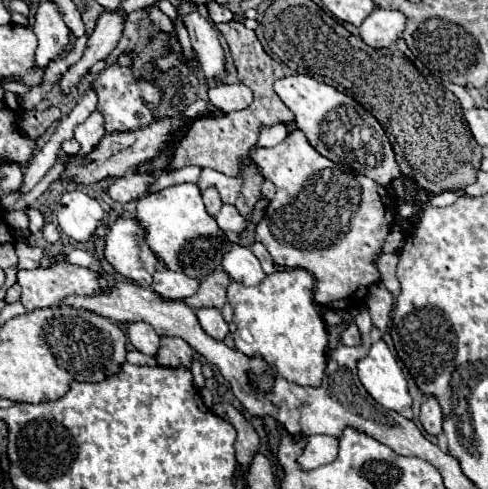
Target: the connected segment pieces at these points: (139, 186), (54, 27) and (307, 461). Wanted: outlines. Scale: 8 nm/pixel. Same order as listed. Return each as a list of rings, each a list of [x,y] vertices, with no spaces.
[[[131,173],[131,175],[125,175],[125,177],[119,177],[113,181],[113,185],[109,187],[109,197],[113,201],[119,201],[119,203],[129,203],[129,201],[135,201],[139,197],[145,195],[147,187],[155,181],[153,175],[149,173]]]
[[[43,1],[37,5],[33,31],[39,39],[35,65],[45,67],[53,57],[61,55],[69,45],[69,27],[63,21],[63,13],[55,1]]]
[[[309,435],[307,447],[299,457],[299,465],[303,469],[315,469],[333,461],[337,457],[337,445],[339,441],[331,435]]]

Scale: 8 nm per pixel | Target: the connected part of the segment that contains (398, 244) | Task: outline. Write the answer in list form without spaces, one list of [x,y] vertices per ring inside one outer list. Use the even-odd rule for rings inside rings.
[[[391,231],[391,233],[387,235],[387,239],[385,239],[383,247],[381,247],[381,253],[387,253],[387,251],[399,251],[399,249],[403,247],[403,241],[405,241],[403,233]]]

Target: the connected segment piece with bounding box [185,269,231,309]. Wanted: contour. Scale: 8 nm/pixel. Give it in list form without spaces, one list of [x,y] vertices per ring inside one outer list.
[[[215,269],[199,285],[199,293],[187,297],[185,303],[189,307],[195,307],[195,309],[201,309],[201,307],[217,307],[217,309],[221,309],[227,303],[227,287],[229,287],[229,283],[231,283],[229,275],[225,271],[221,271],[221,269]]]

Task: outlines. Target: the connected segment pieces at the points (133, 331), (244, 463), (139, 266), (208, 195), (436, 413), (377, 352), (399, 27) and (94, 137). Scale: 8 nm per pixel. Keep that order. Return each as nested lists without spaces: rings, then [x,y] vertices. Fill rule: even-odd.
[[[129,323],[127,337],[129,337],[131,345],[145,355],[155,355],[157,347],[159,347],[159,335],[153,331],[153,327],[149,323]]]
[[[219,403],[213,407],[213,413],[217,413],[221,419],[229,421],[235,431],[237,431],[237,439],[235,439],[235,455],[237,461],[241,465],[241,469],[245,471],[249,467],[249,461],[253,459],[253,455],[259,449],[259,435],[255,433],[255,429],[251,427],[251,423],[229,403]]]
[[[117,219],[109,227],[103,255],[125,279],[141,287],[151,285],[157,259],[145,245],[143,229],[137,219]]]
[[[214,187],[206,189],[202,193],[202,199],[205,207],[207,207],[207,213],[209,215],[215,215],[217,211],[220,211],[222,207],[222,201],[220,200],[218,191]]]
[[[429,397],[423,405],[421,405],[421,411],[419,411],[419,421],[425,429],[427,435],[439,435],[441,433],[441,423],[443,423],[443,415],[441,415],[441,407],[439,403]]]
[[[383,341],[371,345],[369,353],[359,359],[357,375],[367,393],[383,407],[401,411],[411,405],[407,379],[397,365],[397,359]]]
[[[375,9],[361,25],[359,25],[359,37],[375,49],[389,47],[395,43],[403,29],[405,29],[405,15],[399,11],[389,9]]]
[[[93,111],[85,123],[81,123],[81,125],[75,127],[75,139],[81,145],[79,155],[89,153],[99,143],[99,139],[101,139],[103,133],[105,133],[105,129],[103,129],[103,117],[97,111]]]

